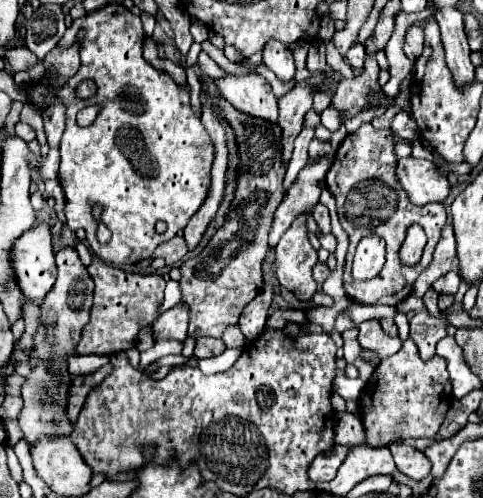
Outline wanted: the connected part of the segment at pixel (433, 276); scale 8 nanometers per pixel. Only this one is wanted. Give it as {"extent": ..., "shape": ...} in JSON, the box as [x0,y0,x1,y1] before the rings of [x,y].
{"extent":[414,223,456,297],"shape":[[[448,223],[442,231],[442,237],[436,245],[434,251],[434,259],[430,263],[430,267],[418,277],[418,283],[414,283],[414,295],[422,297],[436,279],[440,279],[442,275],[446,275],[454,267],[454,259],[456,259],[456,237],[454,237],[454,227]]]}

